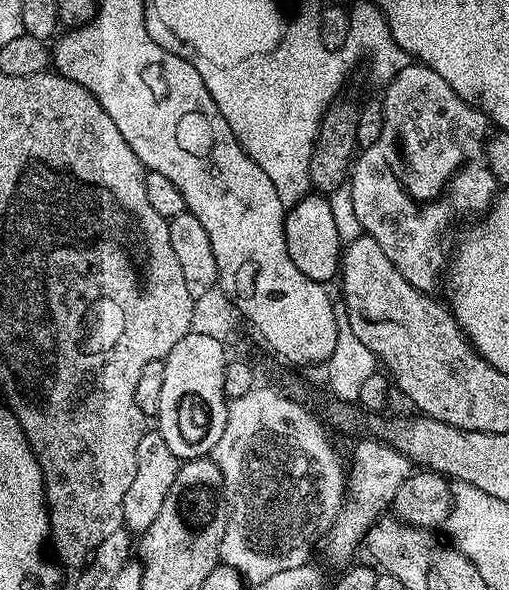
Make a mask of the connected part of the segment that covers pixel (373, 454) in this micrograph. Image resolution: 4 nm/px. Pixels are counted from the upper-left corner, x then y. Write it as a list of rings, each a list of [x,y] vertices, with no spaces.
[[[375,437],[367,438],[353,449],[352,472],[349,475],[347,472],[346,475],[347,494],[349,491],[356,499],[345,498],[341,502],[338,517],[333,521],[332,528],[327,531],[326,542],[323,544],[324,551],[332,563],[348,565],[353,562],[352,554],[361,550],[368,530],[391,508],[394,493],[398,493],[398,485],[402,485],[402,481],[406,481],[414,471],[414,464],[389,443]]]

